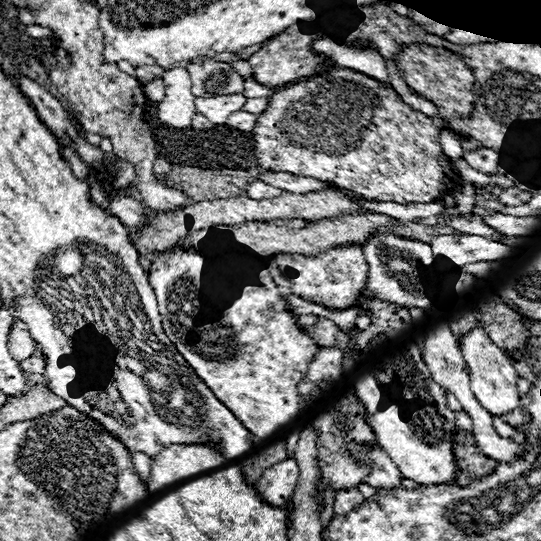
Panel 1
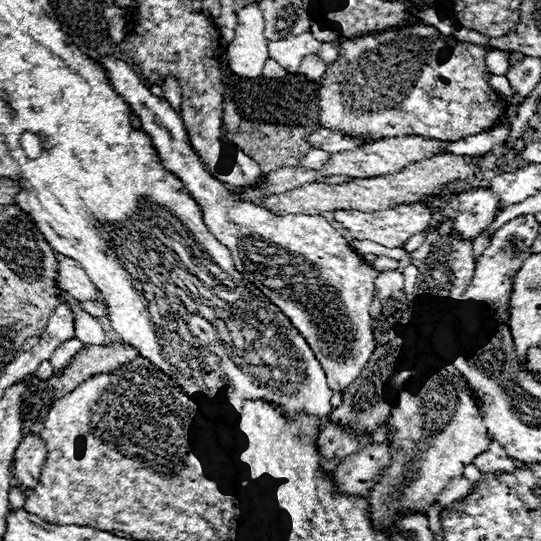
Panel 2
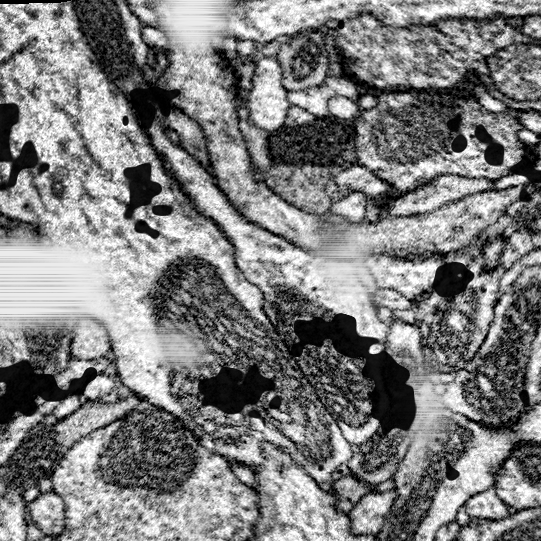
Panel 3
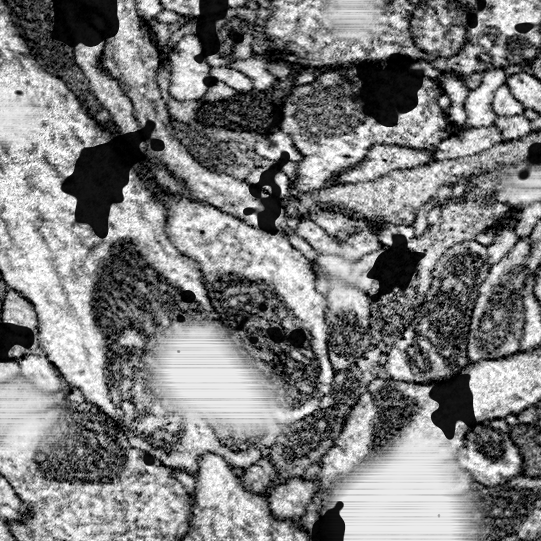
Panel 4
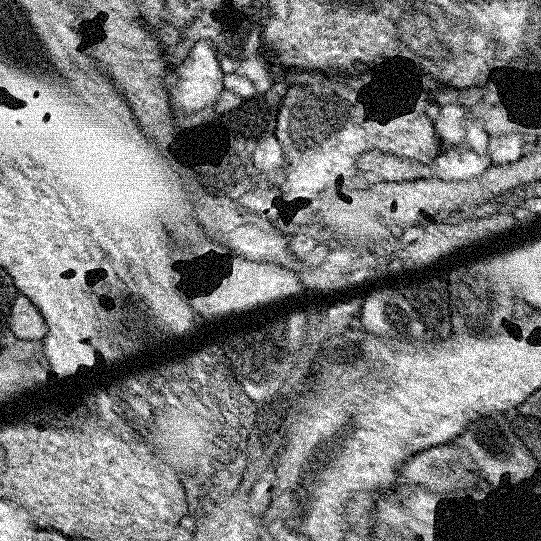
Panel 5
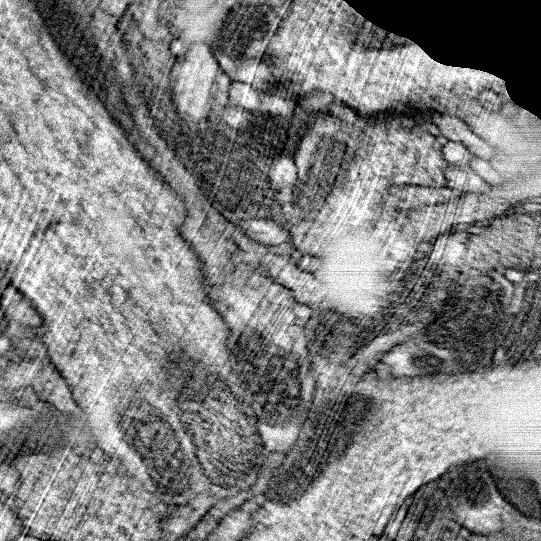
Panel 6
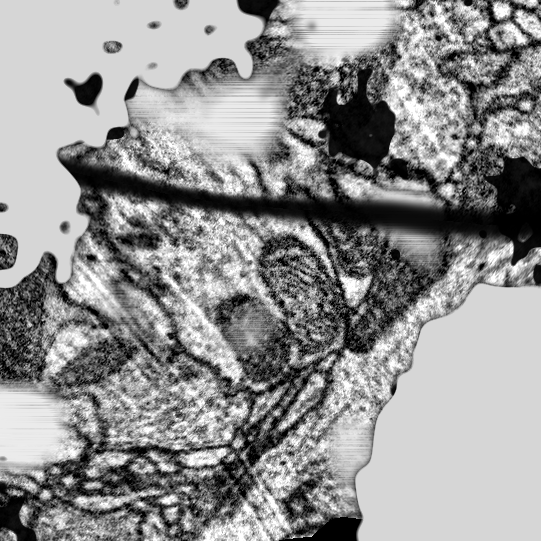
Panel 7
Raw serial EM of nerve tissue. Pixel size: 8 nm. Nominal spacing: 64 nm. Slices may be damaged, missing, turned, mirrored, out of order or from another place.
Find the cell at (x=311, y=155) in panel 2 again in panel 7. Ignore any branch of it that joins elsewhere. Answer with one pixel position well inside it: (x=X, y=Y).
(x=309, y=129)

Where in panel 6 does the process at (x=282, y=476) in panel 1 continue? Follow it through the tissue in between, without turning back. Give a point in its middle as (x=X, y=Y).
(x=235, y=529)

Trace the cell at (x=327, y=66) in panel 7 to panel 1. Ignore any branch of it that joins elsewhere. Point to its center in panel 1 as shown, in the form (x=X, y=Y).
(x=289, y=183)

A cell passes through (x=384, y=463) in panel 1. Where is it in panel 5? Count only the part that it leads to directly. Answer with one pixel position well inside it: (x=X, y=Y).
(x=445, y=469)

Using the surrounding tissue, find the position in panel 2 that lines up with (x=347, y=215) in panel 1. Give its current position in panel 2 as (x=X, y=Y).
(x=396, y=165)

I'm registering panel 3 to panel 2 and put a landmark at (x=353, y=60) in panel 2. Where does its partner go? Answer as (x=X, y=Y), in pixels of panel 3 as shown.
(x=387, y=108)

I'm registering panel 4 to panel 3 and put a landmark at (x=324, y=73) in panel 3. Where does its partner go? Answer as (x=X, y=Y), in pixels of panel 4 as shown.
(x=254, y=53)

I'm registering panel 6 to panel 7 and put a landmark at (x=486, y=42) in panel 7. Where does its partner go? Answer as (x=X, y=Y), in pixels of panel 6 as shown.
(x=440, y=179)

